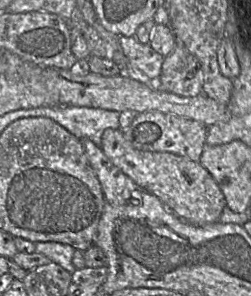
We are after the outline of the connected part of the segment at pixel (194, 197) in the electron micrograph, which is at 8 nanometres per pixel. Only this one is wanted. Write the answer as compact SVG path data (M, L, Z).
M121 129L104 130L100 147L107 158L141 190L158 197L183 221L195 226L218 223L226 200L212 175L199 162L169 152L138 150L126 140Z

